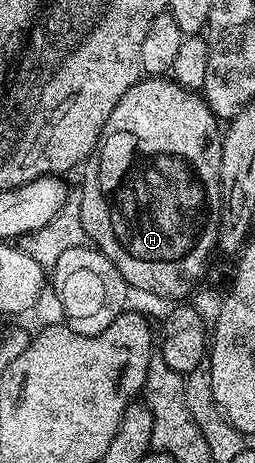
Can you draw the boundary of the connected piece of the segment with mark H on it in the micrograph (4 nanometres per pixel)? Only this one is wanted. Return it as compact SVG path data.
M144 76L140 78L121 100L117 100L117 108L109 116L109 120L103 125L103 131L95 144L95 151L82 163L83 191L77 195L79 203L79 215L81 224L85 228L88 239L93 243L94 249L99 250L121 272L121 276L127 282L132 291L144 290L155 298L179 298L175 300L187 300L195 290L195 285L203 278L207 270L207 257L211 249L216 249L219 241L219 219L221 217L221 187L219 185L219 169L221 168L221 133L220 119L207 106L196 91L186 90L181 83L167 76Z

